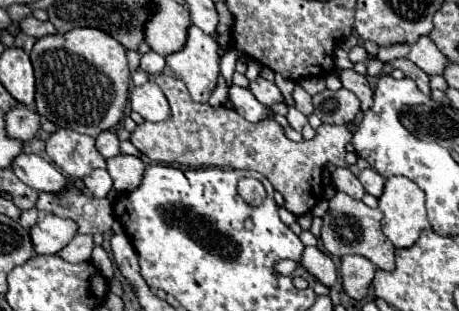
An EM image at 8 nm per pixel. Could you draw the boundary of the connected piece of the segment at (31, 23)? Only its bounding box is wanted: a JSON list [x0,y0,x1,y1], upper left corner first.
[21,17,55,37]

